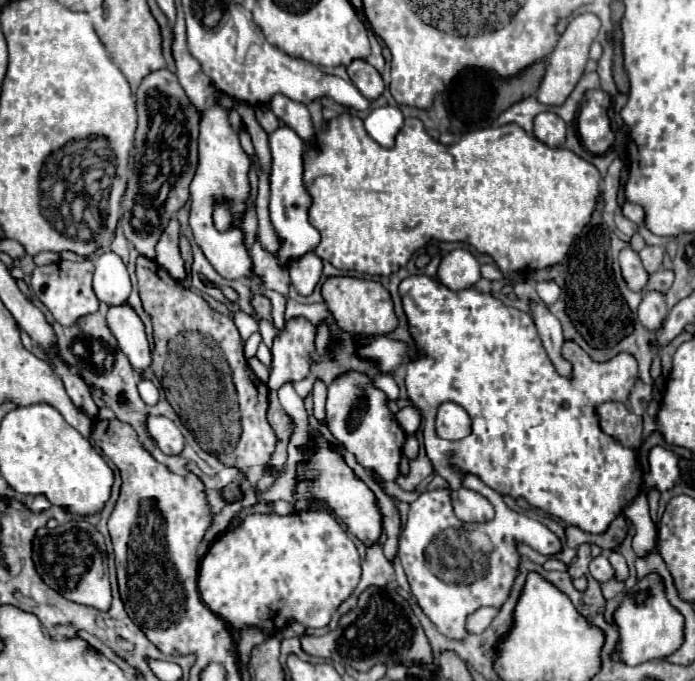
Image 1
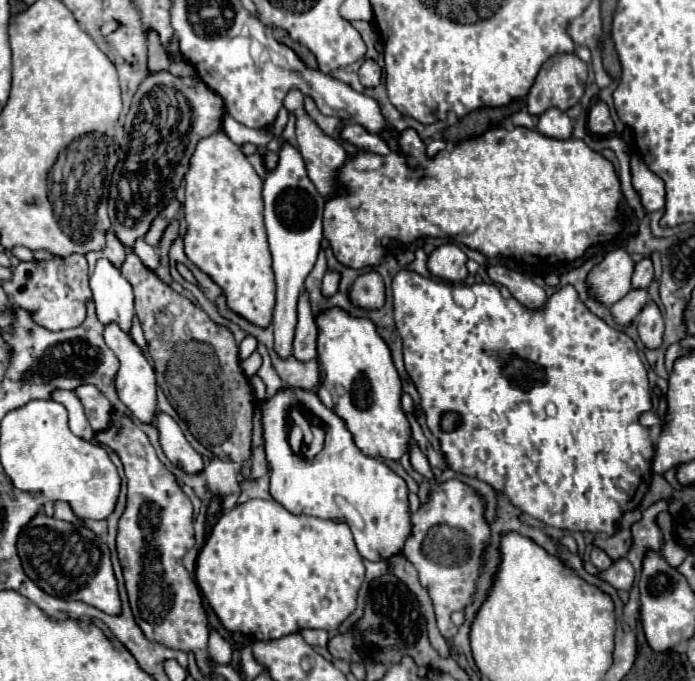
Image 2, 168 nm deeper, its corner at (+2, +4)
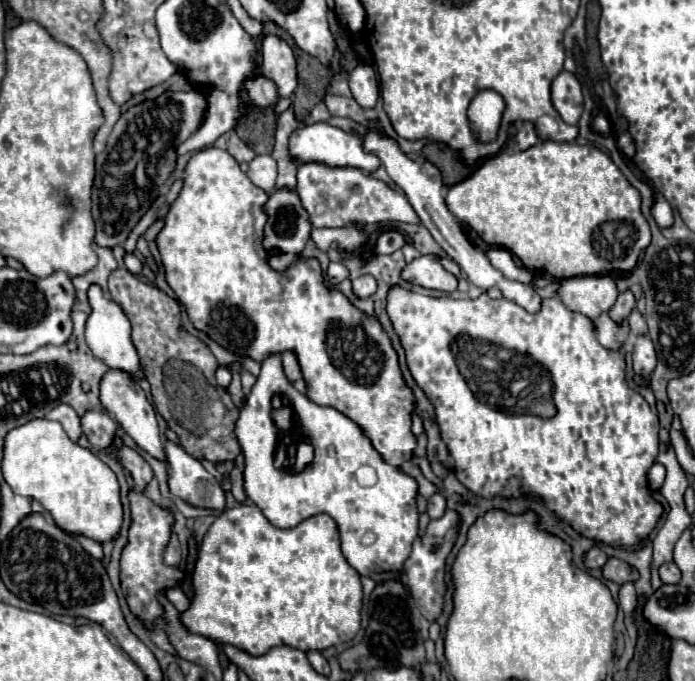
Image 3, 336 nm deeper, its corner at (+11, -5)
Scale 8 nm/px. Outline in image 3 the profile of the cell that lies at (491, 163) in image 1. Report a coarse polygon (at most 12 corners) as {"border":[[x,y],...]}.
{"border":[[540,141],[448,185],[448,211],[552,279],[650,243],[606,153]]}

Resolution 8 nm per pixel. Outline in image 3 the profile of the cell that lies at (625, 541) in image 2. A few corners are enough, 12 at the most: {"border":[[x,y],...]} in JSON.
{"border":[[608,561],[602,575],[618,585],[636,581],[638,571],[626,561]]}

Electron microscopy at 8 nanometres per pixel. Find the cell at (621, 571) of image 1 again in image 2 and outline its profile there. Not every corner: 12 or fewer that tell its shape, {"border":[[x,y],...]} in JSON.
{"border":[[627,558],[617,560],[609,570],[599,572],[587,566],[589,574],[607,580],[617,590],[633,588],[635,572]]}

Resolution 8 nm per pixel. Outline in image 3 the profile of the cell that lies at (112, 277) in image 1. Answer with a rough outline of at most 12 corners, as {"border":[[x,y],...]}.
{"border":[[90,285],[86,343],[108,367],[140,371],[126,311]]}

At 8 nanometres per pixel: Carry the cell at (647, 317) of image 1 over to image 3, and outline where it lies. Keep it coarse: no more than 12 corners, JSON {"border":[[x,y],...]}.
{"border":[[648,335],[636,337],[634,371],[648,377],[654,371],[656,351]]}

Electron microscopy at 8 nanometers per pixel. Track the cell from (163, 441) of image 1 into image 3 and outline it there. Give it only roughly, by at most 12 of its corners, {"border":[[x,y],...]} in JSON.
{"border":[[166,441],[172,495],[222,511],[224,489],[202,463]]}

